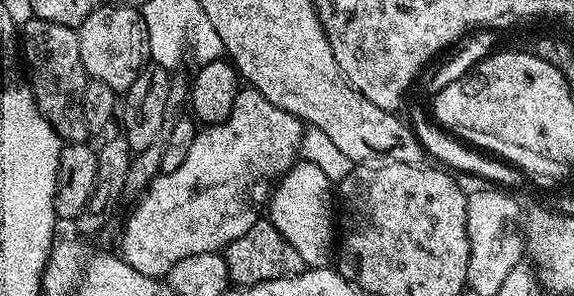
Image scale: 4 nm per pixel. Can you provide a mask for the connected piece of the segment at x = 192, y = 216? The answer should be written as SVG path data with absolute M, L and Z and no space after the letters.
M244 87L235 99L229 118L196 131L185 162L181 162L177 170L156 176L147 191L138 197L139 205L128 214L123 224L123 237L119 240L118 251L124 262L141 274L163 278L181 258L226 249L260 219L255 209L255 191L263 179L274 181L280 170L296 163L304 131L304 125L293 114L273 106L273 102L266 100L257 89Z

